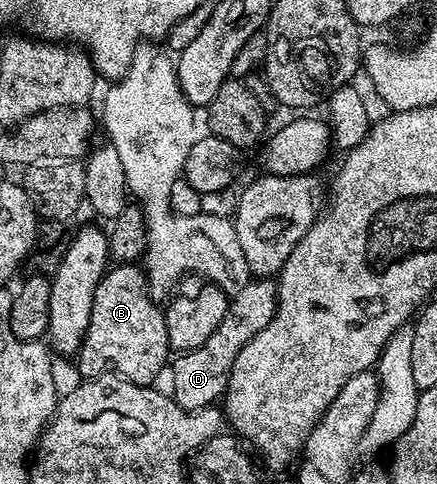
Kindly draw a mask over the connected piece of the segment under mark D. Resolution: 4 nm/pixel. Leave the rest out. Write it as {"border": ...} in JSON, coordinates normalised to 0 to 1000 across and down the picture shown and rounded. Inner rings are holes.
{"border":[[[577,576],[561,593],[551,593],[551,601],[533,607],[519,626],[515,659],[497,667],[497,684],[487,684],[487,692],[478,692],[460,717],[407,731],[389,756],[387,812],[410,839],[430,849],[469,845],[490,839],[508,822],[551,717],[561,717],[561,709],[570,709],[570,700],[579,700],[593,680],[604,680],[618,667],[636,624],[638,591],[620,576]]]}

